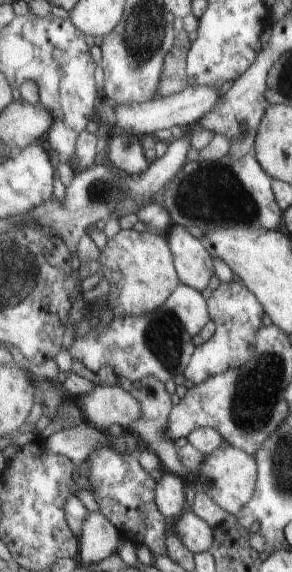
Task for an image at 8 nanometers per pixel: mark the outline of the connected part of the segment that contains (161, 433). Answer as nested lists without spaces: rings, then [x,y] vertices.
[[[148,375],[148,377],[140,379],[140,381],[133,381],[130,393],[142,403],[142,411],[144,411],[142,421],[138,421],[132,428],[132,431],[148,444],[149,449],[161,455],[163,463],[169,468],[169,471],[180,473],[180,475],[188,478],[192,471],[190,467],[184,465],[184,461],[182,461],[182,455],[180,455],[181,447],[178,447],[176,440],[172,440],[168,437],[170,415],[172,415],[172,409],[174,409],[176,403],[172,401],[172,393],[168,391],[166,381],[162,381],[162,379],[156,377],[156,375]]]

